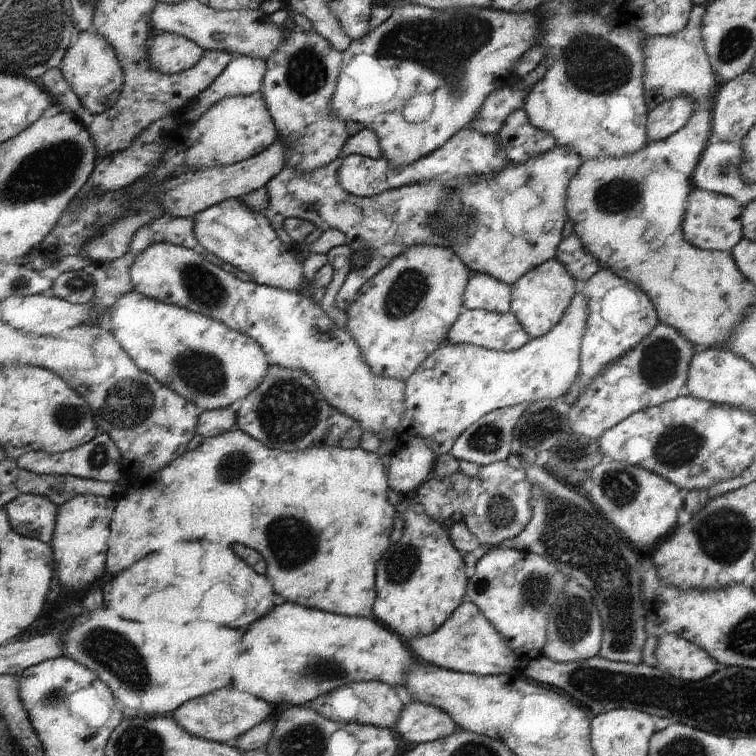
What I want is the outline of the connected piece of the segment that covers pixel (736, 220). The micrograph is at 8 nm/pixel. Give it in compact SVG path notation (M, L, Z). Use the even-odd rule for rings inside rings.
M694 187L687 196L687 212L682 224L684 238L688 244L702 250L730 251L744 237L740 218L742 213L743 207L732 197Z

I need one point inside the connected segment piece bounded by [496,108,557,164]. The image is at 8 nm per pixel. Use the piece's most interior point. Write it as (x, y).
(519, 140)

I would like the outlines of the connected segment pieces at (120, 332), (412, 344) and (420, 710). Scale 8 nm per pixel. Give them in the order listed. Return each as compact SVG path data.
M134 290L118 298L108 314L108 330L134 364L203 411L235 405L266 378L268 358L256 340L218 320L146 298Z
M420 244L396 256L370 278L348 308L346 328L372 372L396 380L410 378L447 341L450 327L464 309L464 292L471 275L451 248Z
M422 702L404 705L396 722L396 732L412 745L452 736L459 727L441 708Z

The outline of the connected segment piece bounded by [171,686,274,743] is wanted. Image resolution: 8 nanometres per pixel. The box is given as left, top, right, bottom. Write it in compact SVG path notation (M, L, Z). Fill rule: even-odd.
M228 686L185 702L182 706L178 706L171 715L192 736L217 743L232 743L238 736L248 732L256 724L266 721L268 716L271 717L273 707L273 704L268 704L265 700L252 696L250 693L240 692L237 688ZM226 708L232 710L232 714L234 714L234 720L228 724L220 722L220 718L218 718L220 712Z

